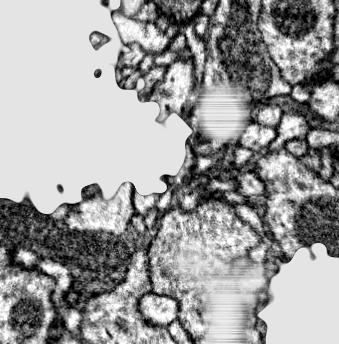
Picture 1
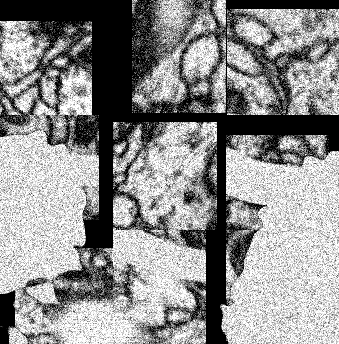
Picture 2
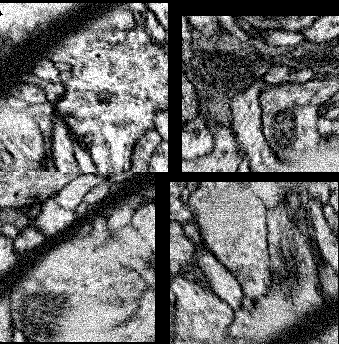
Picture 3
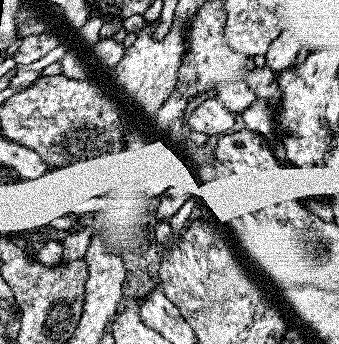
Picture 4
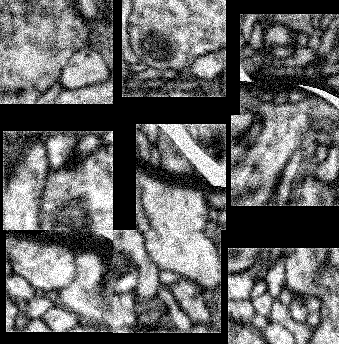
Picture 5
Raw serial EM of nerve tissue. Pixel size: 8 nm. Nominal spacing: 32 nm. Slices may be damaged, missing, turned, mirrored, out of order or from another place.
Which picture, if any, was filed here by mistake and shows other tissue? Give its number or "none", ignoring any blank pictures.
2

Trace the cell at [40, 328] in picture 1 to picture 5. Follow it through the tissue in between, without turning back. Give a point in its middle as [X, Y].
[78, 201]

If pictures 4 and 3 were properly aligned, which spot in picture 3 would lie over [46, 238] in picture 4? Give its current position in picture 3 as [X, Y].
[309, 62]

